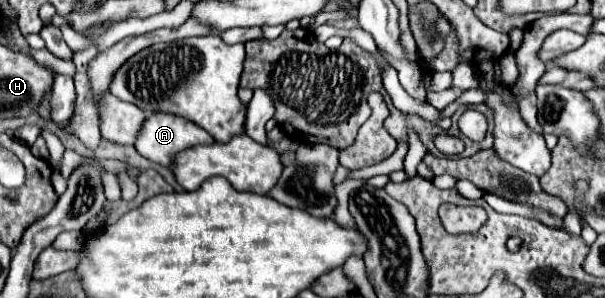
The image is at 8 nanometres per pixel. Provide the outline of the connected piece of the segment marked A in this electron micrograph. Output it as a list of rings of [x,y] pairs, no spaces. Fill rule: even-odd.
[[[155,113],[143,123],[143,133],[139,133],[135,149],[149,161],[171,169],[173,157],[179,151],[211,143],[215,143],[215,139],[195,123],[179,119],[177,115]]]

